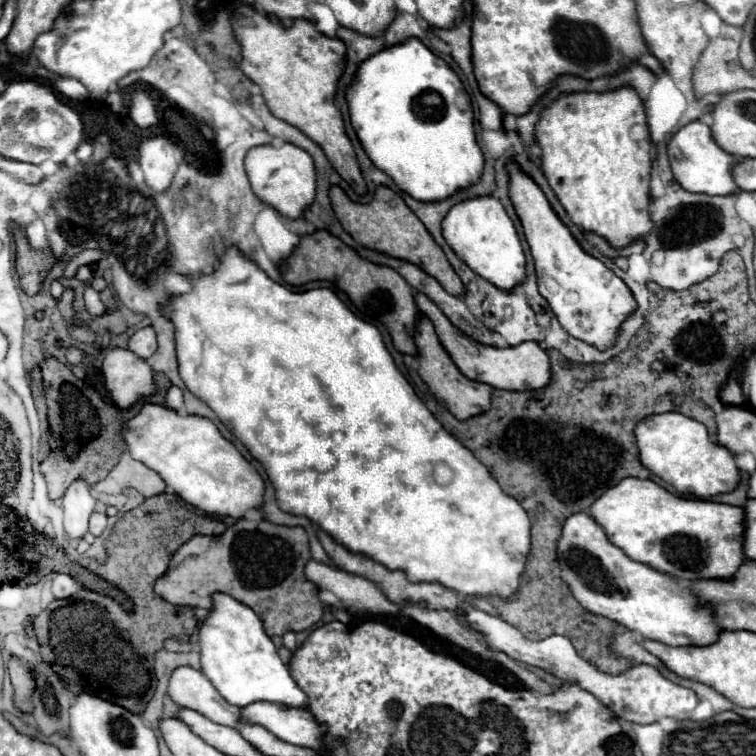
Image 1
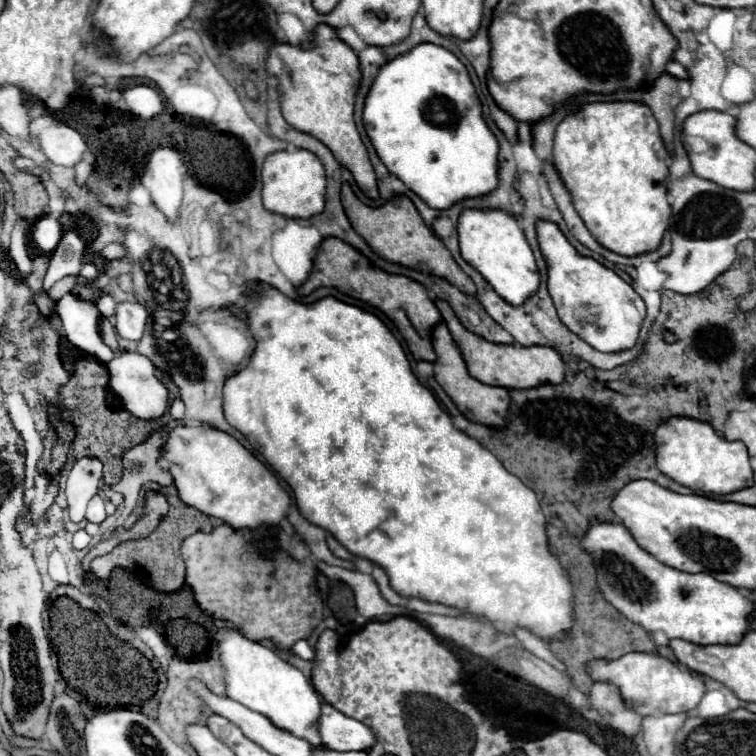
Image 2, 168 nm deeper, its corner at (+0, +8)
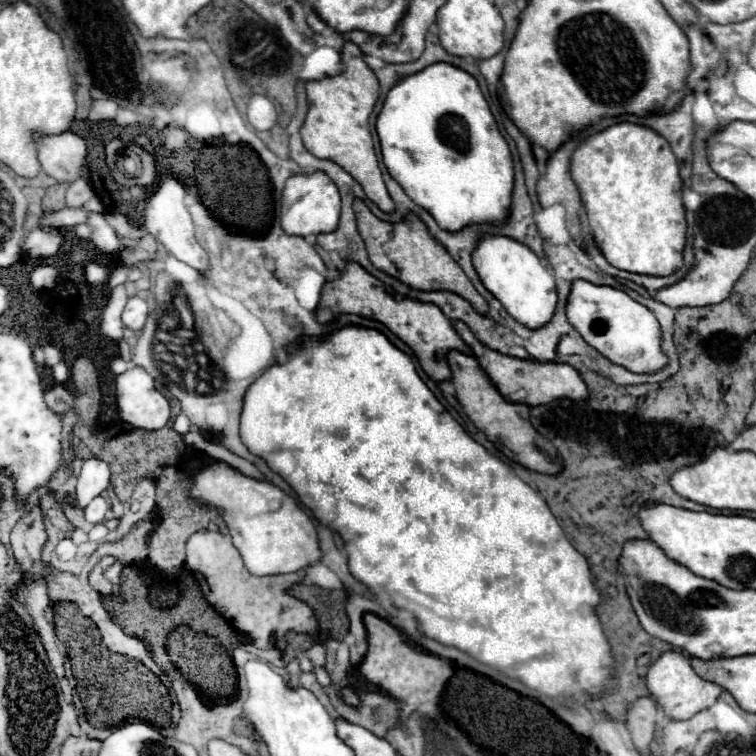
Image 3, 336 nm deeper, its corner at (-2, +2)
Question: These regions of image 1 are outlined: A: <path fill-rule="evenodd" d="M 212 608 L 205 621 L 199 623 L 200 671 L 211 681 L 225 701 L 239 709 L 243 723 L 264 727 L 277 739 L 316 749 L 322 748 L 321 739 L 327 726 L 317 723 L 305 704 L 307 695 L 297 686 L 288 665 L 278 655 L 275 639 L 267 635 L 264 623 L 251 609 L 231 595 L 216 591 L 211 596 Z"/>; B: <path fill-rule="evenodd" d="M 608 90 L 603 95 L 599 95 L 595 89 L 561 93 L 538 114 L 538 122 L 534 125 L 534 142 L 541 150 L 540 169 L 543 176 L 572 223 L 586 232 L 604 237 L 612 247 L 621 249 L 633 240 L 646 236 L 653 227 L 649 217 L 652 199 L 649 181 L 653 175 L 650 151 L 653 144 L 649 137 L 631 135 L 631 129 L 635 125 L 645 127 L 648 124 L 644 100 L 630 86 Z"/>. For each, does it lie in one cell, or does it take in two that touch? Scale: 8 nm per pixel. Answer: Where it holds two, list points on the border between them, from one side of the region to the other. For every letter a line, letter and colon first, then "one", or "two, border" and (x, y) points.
A: two, border (238, 708), (254, 700), (267, 700), (304, 708)
B: one

